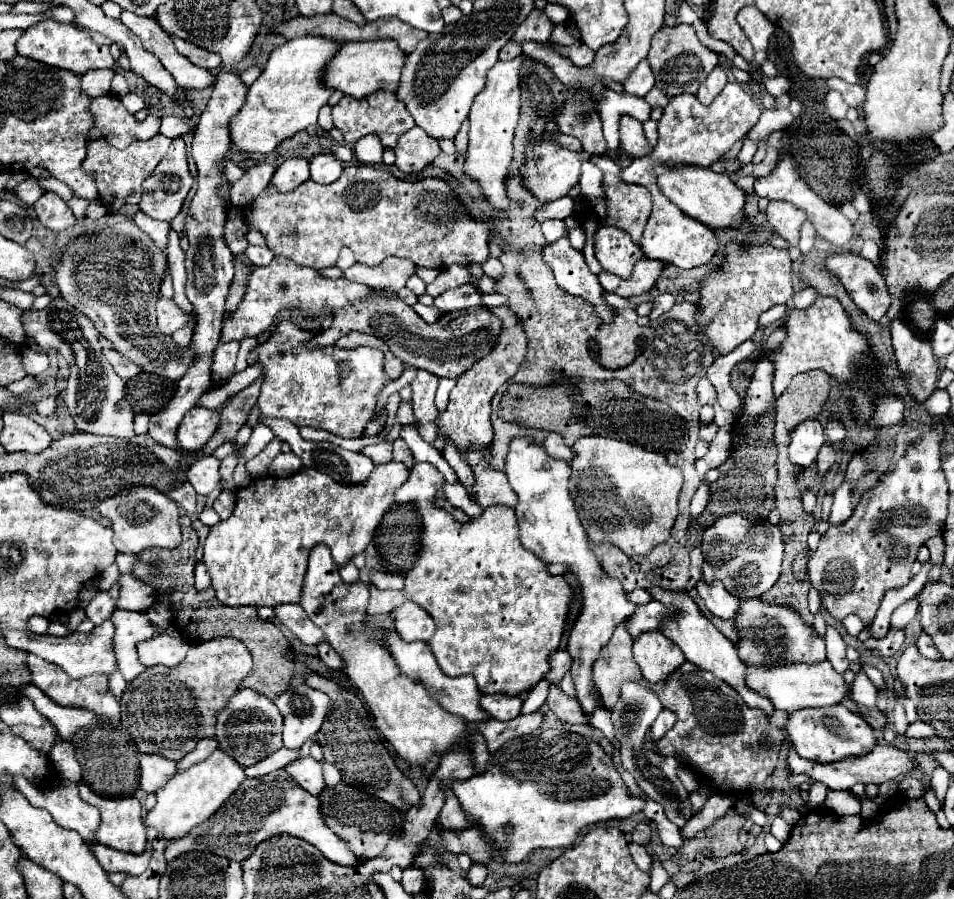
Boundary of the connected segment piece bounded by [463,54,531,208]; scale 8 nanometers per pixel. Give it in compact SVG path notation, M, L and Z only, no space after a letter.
M519 54L513 60L499 60L489 72L487 72L487 84L479 96L475 96L475 102L469 112L469 148L465 154L465 174L475 178L487 200L495 208L507 208L507 196L505 196L505 176L511 166L513 158L513 134L517 128L517 120L521 114L521 68L523 64L531 60L527 54Z

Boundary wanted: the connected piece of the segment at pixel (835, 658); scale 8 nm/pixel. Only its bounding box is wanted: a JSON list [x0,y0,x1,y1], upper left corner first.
[825,624,849,672]

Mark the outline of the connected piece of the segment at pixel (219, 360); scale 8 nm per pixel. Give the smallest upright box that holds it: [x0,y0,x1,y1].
[213,342,239,382]

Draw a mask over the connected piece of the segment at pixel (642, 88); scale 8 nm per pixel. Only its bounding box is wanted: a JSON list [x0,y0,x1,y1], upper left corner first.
[623,58,655,98]

